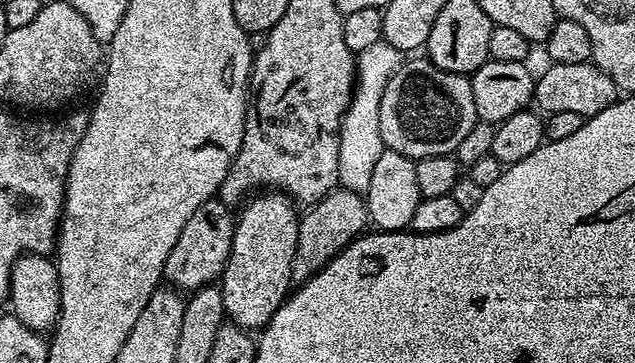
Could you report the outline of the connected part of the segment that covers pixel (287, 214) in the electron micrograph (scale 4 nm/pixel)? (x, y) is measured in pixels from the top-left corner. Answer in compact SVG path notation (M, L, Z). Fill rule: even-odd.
M274 189L248 198L241 210L235 221L229 261L221 276L223 300L227 319L236 327L262 329L292 290L293 253L297 253L301 215L295 212L297 207L291 196Z

